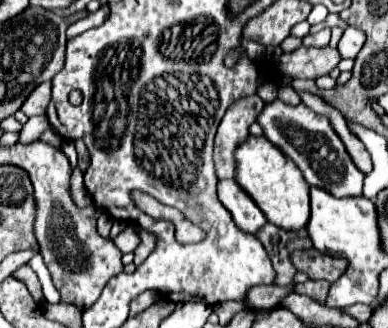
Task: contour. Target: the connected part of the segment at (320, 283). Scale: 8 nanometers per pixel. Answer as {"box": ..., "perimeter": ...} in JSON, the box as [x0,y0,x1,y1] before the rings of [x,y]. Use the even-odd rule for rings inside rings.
{"box":[296,280,330,304],"perimeter":[[[308,280],[306,284],[296,284],[296,290],[298,294],[306,294],[310,298],[316,298],[318,302],[326,304],[326,296],[328,296],[328,290],[330,290],[330,284],[326,280]]]}

